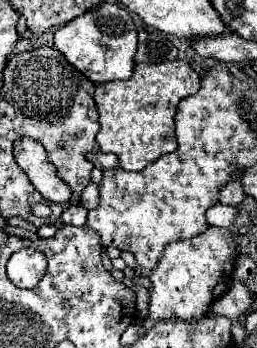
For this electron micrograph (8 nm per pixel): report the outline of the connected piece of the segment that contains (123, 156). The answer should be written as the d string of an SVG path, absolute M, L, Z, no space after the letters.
M162 61L162 63L138 63L134 65L134 73L126 81L102 83L94 91L96 109L100 115L100 131L96 141L100 151L114 153L120 159L120 167L126 171L142 171L148 163L156 161L160 155L172 153L176 149L174 135L174 115L182 97L194 95L200 89L200 75L186 61Z

